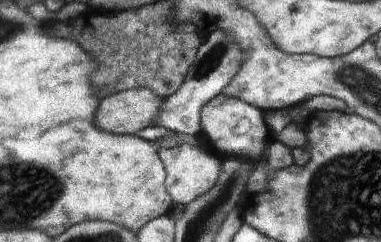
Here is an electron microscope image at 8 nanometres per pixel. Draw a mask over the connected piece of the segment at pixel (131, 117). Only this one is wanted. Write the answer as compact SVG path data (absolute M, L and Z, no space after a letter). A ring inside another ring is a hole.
M147 88L114 92L100 101L94 121L102 131L114 135L134 135L141 129L154 126L162 105L162 98Z

